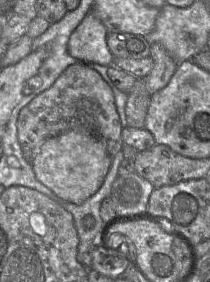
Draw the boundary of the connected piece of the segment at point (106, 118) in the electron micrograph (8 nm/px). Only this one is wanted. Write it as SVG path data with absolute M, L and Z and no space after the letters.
M79 62L67 67L53 85L21 109L17 119L17 137L26 161L32 163L43 143L69 130L86 130L106 146L112 159L121 151L123 125L110 86L90 65Z

